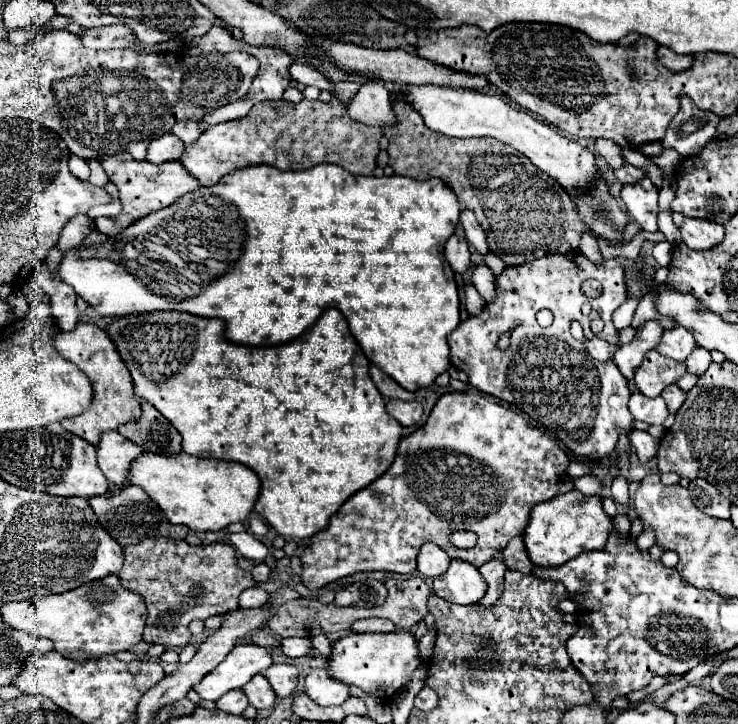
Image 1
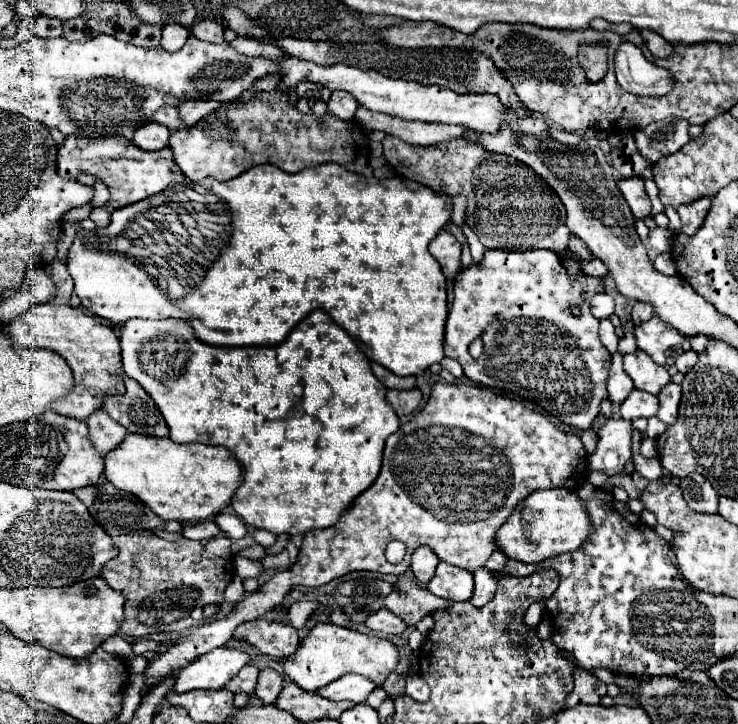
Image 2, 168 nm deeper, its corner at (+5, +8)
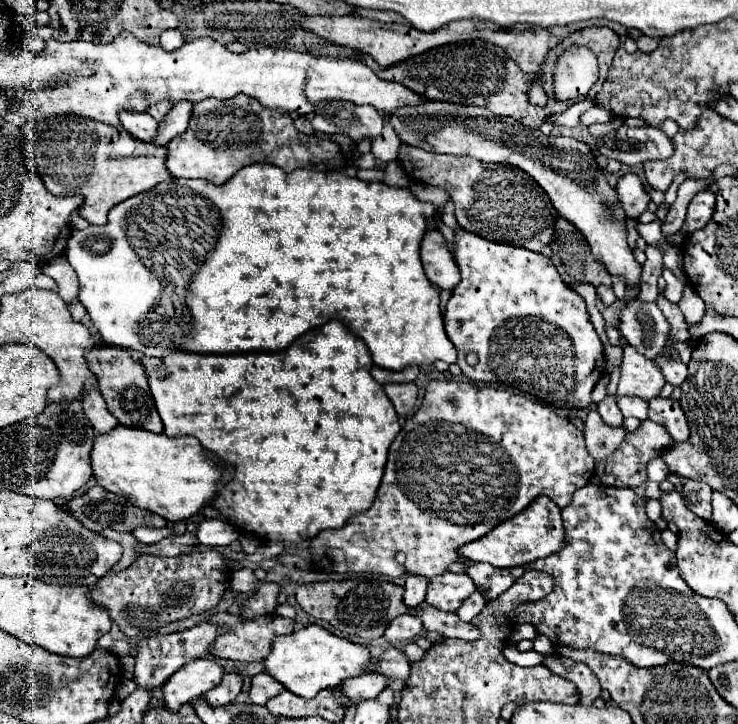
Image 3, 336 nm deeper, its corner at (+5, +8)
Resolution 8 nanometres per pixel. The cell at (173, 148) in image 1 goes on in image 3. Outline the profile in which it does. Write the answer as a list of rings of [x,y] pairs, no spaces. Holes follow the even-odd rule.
[[[123,109],[119,113],[119,119],[121,119],[121,125],[135,137],[135,139],[141,139],[141,141],[147,141],[151,143],[155,139],[155,133],[157,133],[157,121],[149,115],[149,113],[135,113],[131,109]]]

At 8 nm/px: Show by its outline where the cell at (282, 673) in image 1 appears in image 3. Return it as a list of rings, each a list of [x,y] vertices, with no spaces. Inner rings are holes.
[[[259,673],[253,677],[251,681],[251,689],[249,689],[249,701],[253,705],[265,705],[271,697],[275,697],[277,693],[281,693],[283,687],[267,673]]]

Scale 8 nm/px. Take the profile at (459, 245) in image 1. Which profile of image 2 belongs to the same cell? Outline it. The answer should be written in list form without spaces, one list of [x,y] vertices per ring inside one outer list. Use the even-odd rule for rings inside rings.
[[[439,231],[439,235],[429,243],[429,251],[441,263],[445,277],[457,277],[461,271],[461,243],[449,231]]]

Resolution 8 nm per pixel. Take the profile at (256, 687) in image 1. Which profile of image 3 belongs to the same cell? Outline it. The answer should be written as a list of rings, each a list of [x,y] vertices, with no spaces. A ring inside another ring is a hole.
[[[227,673],[221,683],[207,691],[205,695],[201,695],[201,699],[213,707],[221,707],[221,705],[229,705],[235,701],[235,697],[241,693],[241,685],[243,685],[243,677],[237,673]]]

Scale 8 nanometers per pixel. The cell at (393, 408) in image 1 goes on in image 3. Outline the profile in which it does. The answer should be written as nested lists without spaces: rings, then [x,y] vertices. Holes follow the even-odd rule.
[[[391,383],[385,385],[385,393],[391,399],[395,411],[399,415],[409,415],[417,401],[417,385],[415,383]]]

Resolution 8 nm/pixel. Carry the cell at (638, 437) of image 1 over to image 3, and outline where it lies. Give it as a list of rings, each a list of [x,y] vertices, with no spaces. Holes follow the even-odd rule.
[[[657,457],[657,459],[653,459],[653,461],[649,463],[649,467],[647,467],[647,473],[649,473],[649,479],[651,479],[651,481],[657,481],[657,483],[661,483],[661,481],[665,481],[665,479],[667,479],[667,475],[669,475],[669,469],[667,469],[665,461],[663,461],[661,457]]]

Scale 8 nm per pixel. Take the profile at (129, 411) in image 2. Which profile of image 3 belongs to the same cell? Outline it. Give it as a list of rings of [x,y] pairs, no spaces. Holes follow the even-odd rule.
[[[99,345],[97,349],[87,351],[87,363],[93,375],[97,377],[97,385],[107,403],[107,409],[121,425],[145,429],[151,433],[163,433],[163,423],[155,409],[155,401],[151,397],[147,373],[139,353],[133,353],[127,349],[115,349],[109,345]]]

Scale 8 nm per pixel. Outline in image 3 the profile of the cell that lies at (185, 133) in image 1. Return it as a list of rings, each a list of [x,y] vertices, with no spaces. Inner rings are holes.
[[[159,101],[159,103],[155,103],[155,105],[149,105],[147,107],[147,113],[155,119],[155,121],[163,121],[163,117],[167,115],[167,111],[173,107],[173,103],[171,101]]]

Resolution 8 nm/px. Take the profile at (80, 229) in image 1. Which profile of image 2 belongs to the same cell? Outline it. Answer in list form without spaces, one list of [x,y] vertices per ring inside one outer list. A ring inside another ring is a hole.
[[[53,259],[53,263],[47,267],[47,273],[57,285],[57,297],[47,305],[41,305],[41,303],[33,305],[29,311],[25,311],[15,321],[11,321],[11,341],[13,345],[19,345],[19,347],[51,349],[59,353],[61,357],[65,357],[65,361],[73,369],[75,387],[71,391],[71,397],[53,401],[51,409],[59,415],[83,421],[91,413],[99,411],[107,397],[125,393],[123,371],[121,371],[121,345],[113,329],[103,325],[99,317],[85,315],[79,309],[67,307],[65,299],[73,295],[73,279],[67,271],[65,261]]]

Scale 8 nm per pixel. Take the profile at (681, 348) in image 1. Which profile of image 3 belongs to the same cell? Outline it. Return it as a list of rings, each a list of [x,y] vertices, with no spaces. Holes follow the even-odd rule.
[[[637,297],[619,309],[619,333],[641,355],[655,359],[667,343],[669,323],[657,303],[643,303]]]

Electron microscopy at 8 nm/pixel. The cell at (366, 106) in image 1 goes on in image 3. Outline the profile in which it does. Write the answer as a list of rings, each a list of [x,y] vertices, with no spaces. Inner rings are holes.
[[[425,101],[419,107],[409,107],[409,117],[391,117],[391,125],[401,139],[411,147],[431,153],[469,155],[487,163],[505,163],[529,173],[543,191],[551,197],[555,211],[571,221],[589,241],[593,255],[603,261],[611,275],[627,279],[635,285],[641,279],[641,265],[627,247],[625,213],[609,187],[605,171],[597,167],[591,149],[569,137],[547,137],[539,129],[527,129],[511,117],[489,113],[485,107],[455,105],[447,101]]]

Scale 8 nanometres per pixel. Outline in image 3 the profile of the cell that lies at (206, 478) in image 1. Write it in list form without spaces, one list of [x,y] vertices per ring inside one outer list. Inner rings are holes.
[[[117,425],[109,433],[95,437],[91,467],[93,477],[103,489],[123,495],[135,507],[157,513],[171,523],[187,521],[199,513],[201,507],[209,505],[221,477],[221,469],[205,457],[205,449],[195,437],[185,435],[171,439],[125,425]]]

